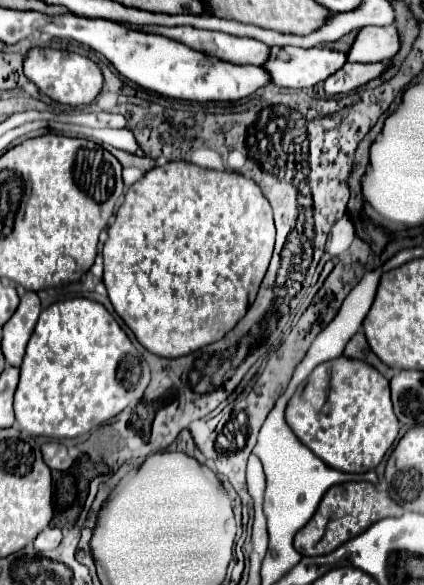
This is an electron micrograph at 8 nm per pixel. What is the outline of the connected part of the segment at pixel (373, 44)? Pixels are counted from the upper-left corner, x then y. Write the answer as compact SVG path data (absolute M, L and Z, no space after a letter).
M362 27L348 51L350 63L388 61L400 49L396 27Z

